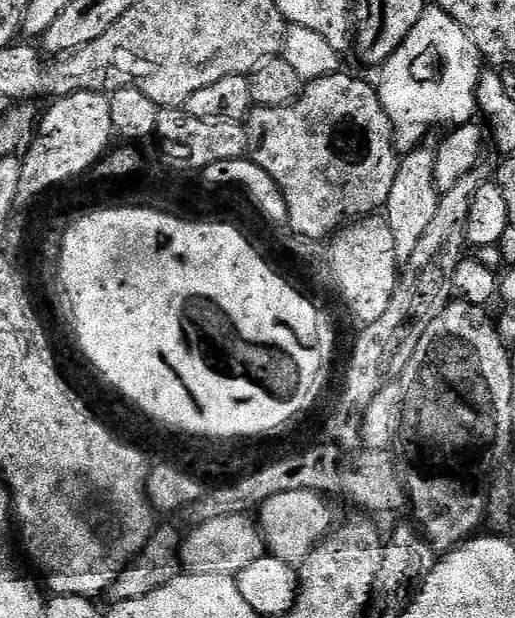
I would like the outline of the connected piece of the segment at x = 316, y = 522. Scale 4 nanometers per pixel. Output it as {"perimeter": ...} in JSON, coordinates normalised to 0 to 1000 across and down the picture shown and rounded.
{"perimeter":[[[604,791],[548,794],[540,801],[524,801],[524,807],[517,807],[501,825],[501,854],[518,893],[563,916],[588,908],[606,887],[647,861],[645,830],[629,811],[635,809]]]}

